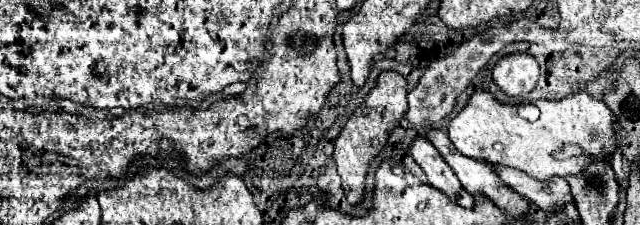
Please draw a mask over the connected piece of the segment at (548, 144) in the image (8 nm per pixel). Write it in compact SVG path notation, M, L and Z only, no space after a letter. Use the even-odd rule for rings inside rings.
M476 91L468 105L454 117L448 125L448 137L462 153L464 157L472 157L476 161L484 161L488 165L504 165L504 167L514 167L524 173L528 173L536 181L552 181L554 177L570 177L570 175L586 175L588 165L592 159L598 159L602 163L612 165L612 157L618 149L622 149L622 141L618 139L618 125L616 125L616 115L606 107L604 101L594 99L586 91L574 93L570 97L564 97L560 101L546 101L538 99L534 105L540 109L540 119L530 123L522 119L516 113L514 105L500 105L490 91Z

